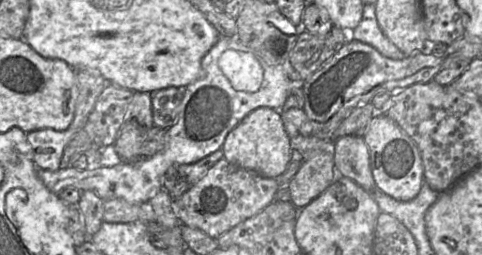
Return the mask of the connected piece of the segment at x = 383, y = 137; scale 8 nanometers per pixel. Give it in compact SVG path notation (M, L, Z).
M376 113L363 138L369 148L370 168L376 187L398 201L414 199L424 182L424 166L415 142L384 113Z

